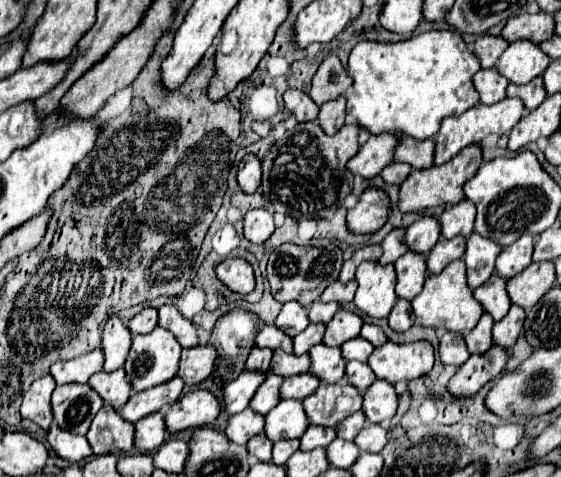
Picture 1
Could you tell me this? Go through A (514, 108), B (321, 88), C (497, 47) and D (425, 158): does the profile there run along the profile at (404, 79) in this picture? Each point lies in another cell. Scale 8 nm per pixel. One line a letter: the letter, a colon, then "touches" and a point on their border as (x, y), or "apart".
A: touches (453, 115)
B: touches (350, 80)
C: touches (475, 57)
D: touches (414, 139)

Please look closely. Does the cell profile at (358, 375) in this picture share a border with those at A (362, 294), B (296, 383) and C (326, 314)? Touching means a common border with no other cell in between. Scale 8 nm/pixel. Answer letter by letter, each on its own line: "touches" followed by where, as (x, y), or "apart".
A: apart
B: apart
C: apart

